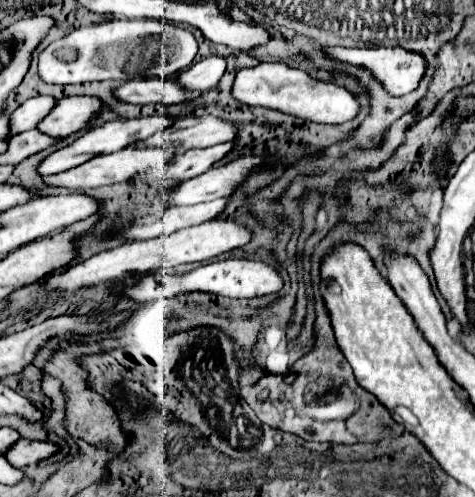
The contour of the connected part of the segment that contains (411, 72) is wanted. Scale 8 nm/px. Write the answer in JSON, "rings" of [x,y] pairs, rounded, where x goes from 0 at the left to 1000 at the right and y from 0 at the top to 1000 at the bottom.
{"rings":[[[709,93],[709,97],[680,97],[680,101],[701,121],[777,137],[789,149],[789,157],[798,157],[802,169],[827,193],[848,193],[848,189],[869,185],[882,173],[882,165],[891,161],[895,141],[899,141],[899,125],[882,105],[865,105],[865,101],[853,101],[844,93],[806,93],[806,97],[714,97]]]}

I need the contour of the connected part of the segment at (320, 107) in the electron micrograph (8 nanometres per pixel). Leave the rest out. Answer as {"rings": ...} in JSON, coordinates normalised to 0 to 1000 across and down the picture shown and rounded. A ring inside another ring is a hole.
{"rings":[[[554,125],[545,133],[512,137],[507,145],[499,145],[491,193],[524,213],[562,213],[575,221],[617,229],[634,241],[651,241],[663,249],[701,249],[701,254],[743,241],[760,221],[752,193],[739,181],[697,165],[663,161],[646,145],[613,137],[592,125]]]}

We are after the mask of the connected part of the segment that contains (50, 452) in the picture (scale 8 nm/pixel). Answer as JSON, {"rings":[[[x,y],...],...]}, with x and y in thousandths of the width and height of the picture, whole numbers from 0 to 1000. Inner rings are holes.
{"rings":[[[44,881],[15,913],[11,922],[32,938],[32,942],[53,942],[65,934],[78,934],[86,926],[99,926],[107,918],[116,918],[128,901],[112,889],[69,889],[69,885],[53,885]]]}

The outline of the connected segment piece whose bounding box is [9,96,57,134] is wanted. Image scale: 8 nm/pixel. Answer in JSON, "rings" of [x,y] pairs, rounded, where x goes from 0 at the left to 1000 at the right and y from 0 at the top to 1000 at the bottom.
{"rings":[[[74,193],[74,197],[61,197],[57,205],[48,205],[27,229],[19,229],[23,266],[40,270],[53,262],[78,258],[78,249],[112,221],[116,205],[120,201],[112,193]]]}

